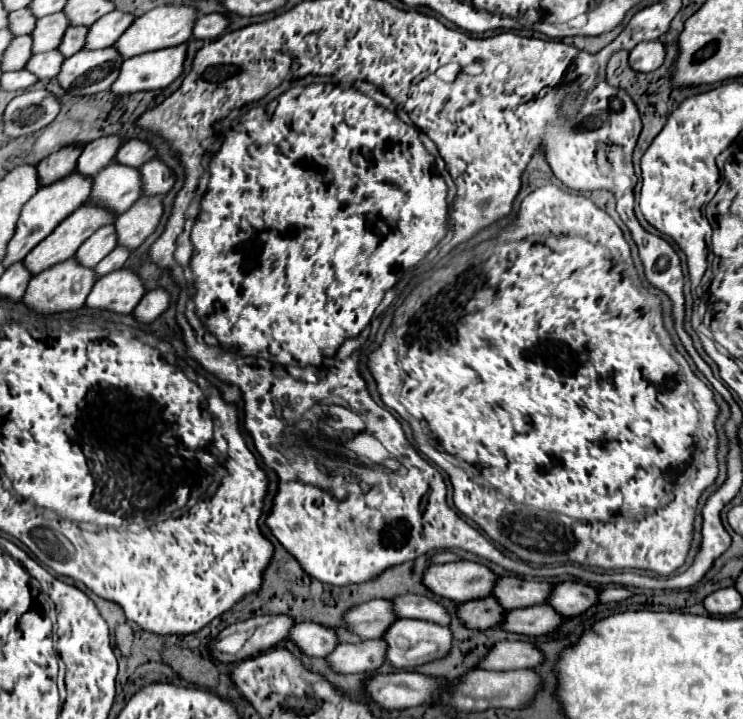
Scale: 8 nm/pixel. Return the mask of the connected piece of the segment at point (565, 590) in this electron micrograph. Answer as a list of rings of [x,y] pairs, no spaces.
[[[562,582],[554,588],[548,604],[564,616],[580,616],[600,602],[600,588],[584,582]]]

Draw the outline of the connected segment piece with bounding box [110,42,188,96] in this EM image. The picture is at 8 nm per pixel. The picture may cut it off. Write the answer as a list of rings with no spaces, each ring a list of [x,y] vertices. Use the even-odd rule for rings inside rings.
[[[188,42],[180,46],[140,54],[136,58],[128,58],[122,64],[120,76],[110,90],[116,96],[122,96],[140,90],[166,88],[184,74],[186,52],[188,52]]]

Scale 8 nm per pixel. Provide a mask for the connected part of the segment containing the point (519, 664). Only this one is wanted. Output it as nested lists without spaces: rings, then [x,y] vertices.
[[[500,642],[490,654],[484,658],[480,668],[484,670],[520,670],[520,668],[536,668],[546,662],[542,650],[528,642]]]

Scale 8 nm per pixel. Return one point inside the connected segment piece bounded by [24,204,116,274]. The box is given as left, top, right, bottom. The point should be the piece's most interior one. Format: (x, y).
(64, 241)

